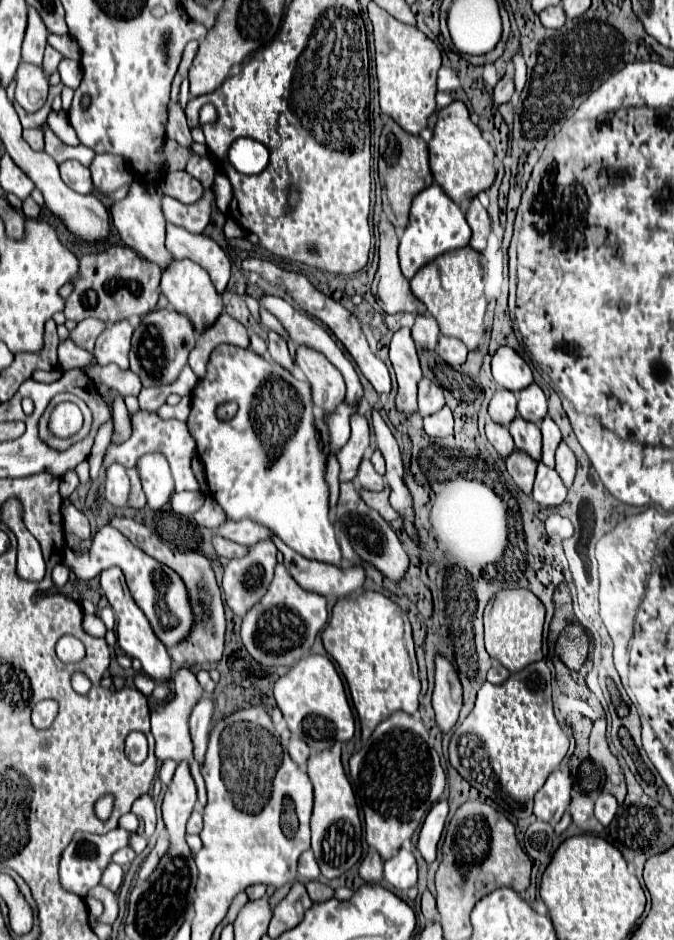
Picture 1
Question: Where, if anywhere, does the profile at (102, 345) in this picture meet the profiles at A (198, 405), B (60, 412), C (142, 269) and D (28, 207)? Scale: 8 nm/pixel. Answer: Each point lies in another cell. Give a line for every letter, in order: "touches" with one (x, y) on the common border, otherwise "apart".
A: apart
B: apart
C: touches (118, 320)
D: apart

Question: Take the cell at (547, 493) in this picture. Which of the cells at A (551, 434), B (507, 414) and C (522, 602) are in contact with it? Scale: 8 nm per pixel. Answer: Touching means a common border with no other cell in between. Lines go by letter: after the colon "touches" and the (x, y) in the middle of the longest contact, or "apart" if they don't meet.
A: touches (547, 465)
B: apart
C: apart

